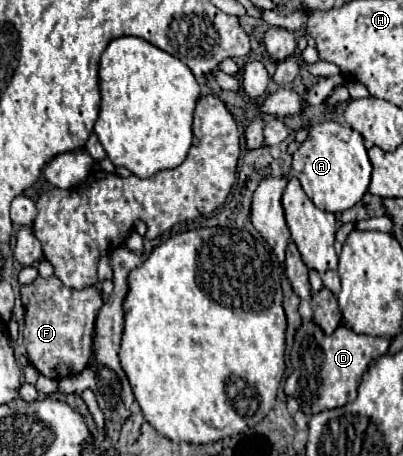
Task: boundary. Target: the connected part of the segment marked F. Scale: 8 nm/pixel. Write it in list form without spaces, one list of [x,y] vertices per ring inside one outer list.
[[[52,275],[48,279],[38,277],[32,285],[20,287],[20,295],[26,305],[22,335],[28,361],[42,375],[52,379],[62,379],[80,373],[90,361],[94,319],[102,307],[100,293],[94,287],[86,287],[82,291],[68,289],[58,277]]]

